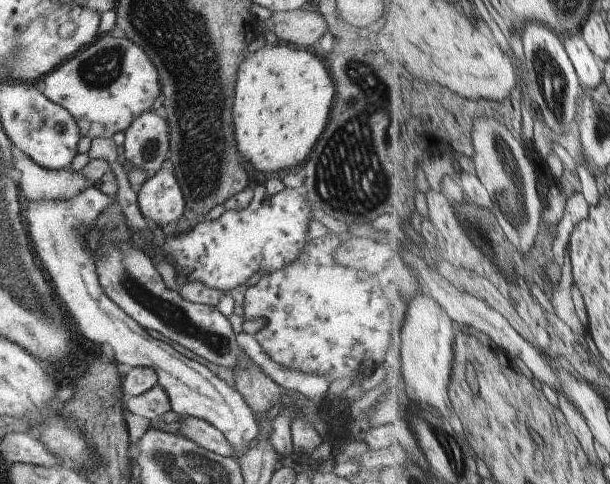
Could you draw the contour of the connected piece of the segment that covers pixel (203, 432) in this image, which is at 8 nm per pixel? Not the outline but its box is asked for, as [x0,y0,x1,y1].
[178,414,233,457]

